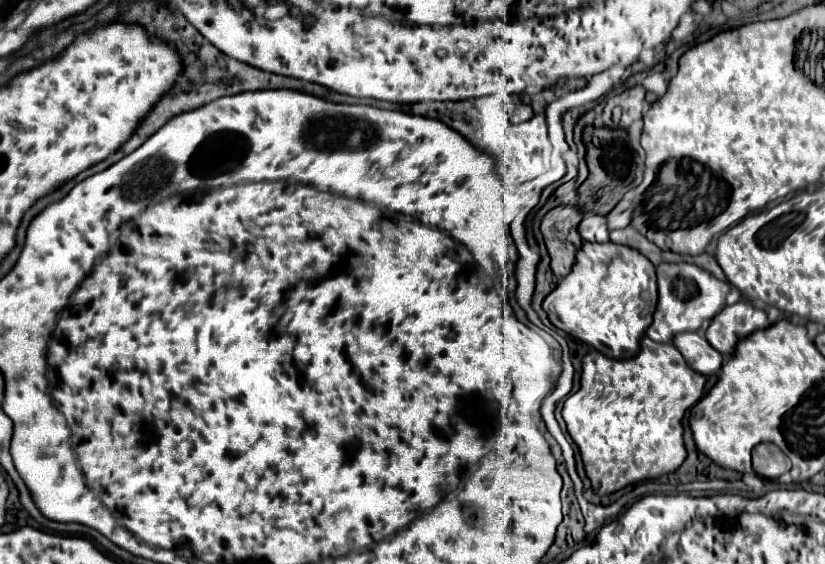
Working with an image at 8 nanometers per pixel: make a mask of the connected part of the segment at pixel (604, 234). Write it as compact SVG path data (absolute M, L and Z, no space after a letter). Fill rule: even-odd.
M586 215L582 219L582 223L578 225L578 231L580 231L582 239L586 239L586 241L596 241L596 243L610 241L606 217L602 217L602 215Z

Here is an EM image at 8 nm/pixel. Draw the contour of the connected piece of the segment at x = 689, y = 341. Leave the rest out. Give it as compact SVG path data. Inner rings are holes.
M680 333L672 343L682 353L686 363L702 375L714 375L724 363L722 355L700 333Z

